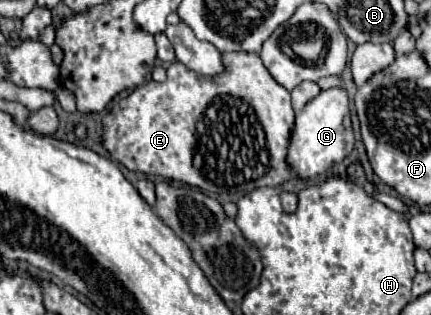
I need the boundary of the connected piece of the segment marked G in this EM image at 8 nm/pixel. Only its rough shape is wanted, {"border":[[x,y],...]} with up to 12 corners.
{"border":[[345,89],[321,91],[295,115],[287,163],[325,175],[353,151]]}

